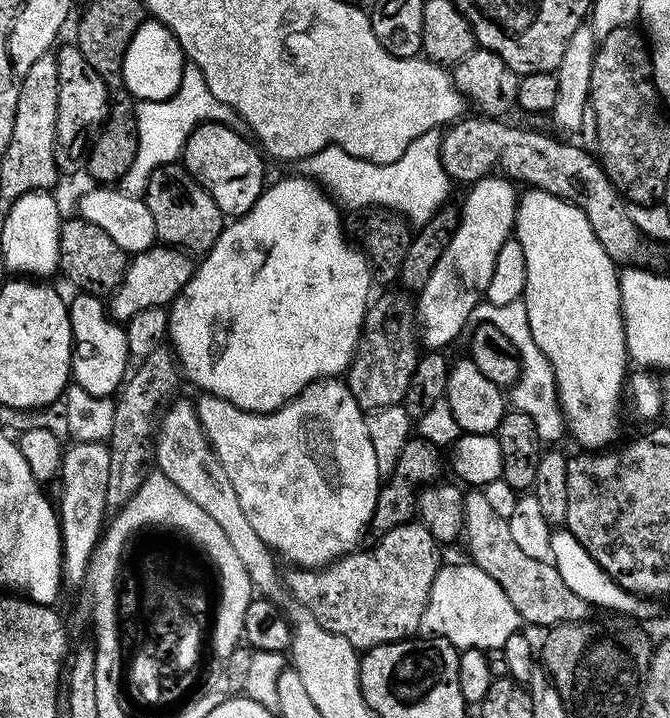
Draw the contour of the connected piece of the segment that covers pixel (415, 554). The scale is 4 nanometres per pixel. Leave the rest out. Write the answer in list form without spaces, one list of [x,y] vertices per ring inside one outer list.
[[[409,522],[405,524],[404,527],[395,528],[390,534],[386,534],[382,537],[382,542],[376,542],[373,548],[368,548],[365,552],[360,551],[361,550],[353,550],[349,552],[348,555],[332,561],[331,564],[325,564],[322,568],[289,567],[289,572],[285,571],[282,576],[283,587],[286,589],[286,592],[289,592],[287,595],[302,606],[306,606],[306,610],[310,610],[310,614],[314,614],[316,621],[326,630],[330,630],[330,634],[346,638],[346,642],[350,642],[350,646],[354,646],[357,650],[367,650],[379,644],[390,644],[393,640],[406,640],[415,637],[417,633],[419,633],[416,631],[421,631],[424,623],[424,611],[428,605],[432,583],[442,567],[442,559],[440,560],[440,551],[442,551],[441,545],[432,537],[430,530],[424,527],[423,524],[419,522]]]

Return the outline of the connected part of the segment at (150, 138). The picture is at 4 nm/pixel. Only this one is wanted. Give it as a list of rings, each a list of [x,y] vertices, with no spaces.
[[[186,70],[179,90],[166,100],[142,100],[136,104],[138,150],[132,172],[147,174],[164,164],[175,164],[181,159],[188,135],[200,124],[228,122],[233,119],[233,109],[226,107],[206,86],[205,76],[197,70]]]

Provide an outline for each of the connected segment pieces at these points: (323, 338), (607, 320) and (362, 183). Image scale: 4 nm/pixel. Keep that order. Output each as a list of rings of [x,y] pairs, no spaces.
[[[288,176],[277,184],[269,183],[249,212],[235,217],[225,227],[218,242],[214,242],[211,250],[201,259],[204,261],[195,265],[190,282],[186,282],[184,289],[176,295],[168,312],[167,339],[175,351],[183,375],[187,379],[189,376],[201,388],[201,393],[228,400],[234,407],[247,412],[272,412],[295,398],[307,384],[312,384],[315,380],[339,377],[352,363],[352,357],[358,351],[360,330],[364,326],[364,316],[370,303],[368,287],[373,287],[374,284],[372,265],[361,249],[359,252],[350,241],[344,240],[344,224],[340,221],[341,209],[337,201],[315,179],[307,179]]]
[[[528,190],[525,196],[523,193],[519,197],[514,236],[522,242],[526,253],[526,290],[522,305],[528,315],[528,332],[532,335],[531,343],[542,350],[554,370],[567,435],[573,436],[581,449],[607,449],[619,441],[616,439],[620,436],[620,395],[625,395],[630,369],[624,341],[624,313],[620,311],[618,265],[602,250],[602,242],[598,242],[594,230],[590,230],[583,210],[549,192]]]
[[[432,129],[410,142],[400,158],[386,164],[357,159],[332,145],[311,157],[311,175],[329,189],[341,205],[361,210],[373,205],[383,206],[398,214],[402,212],[414,225],[421,226],[447,203],[452,187],[452,181],[441,164],[441,143],[441,131]]]

